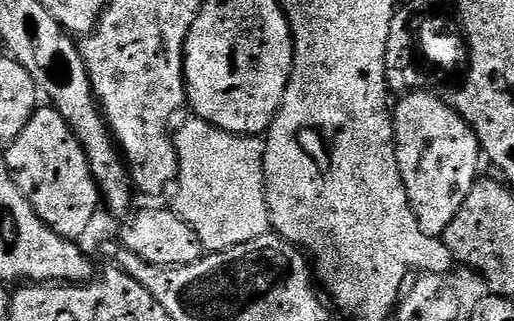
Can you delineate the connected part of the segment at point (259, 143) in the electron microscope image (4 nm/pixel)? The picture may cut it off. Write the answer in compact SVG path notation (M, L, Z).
M189 119L172 133L174 150L178 156L178 175L174 193L173 212L177 213L194 235L200 239L207 254L223 253L225 249L235 249L249 241L255 241L271 232L270 208L266 202L266 172L264 155L266 142L261 136L241 137L239 133L229 133L218 129L207 121Z

